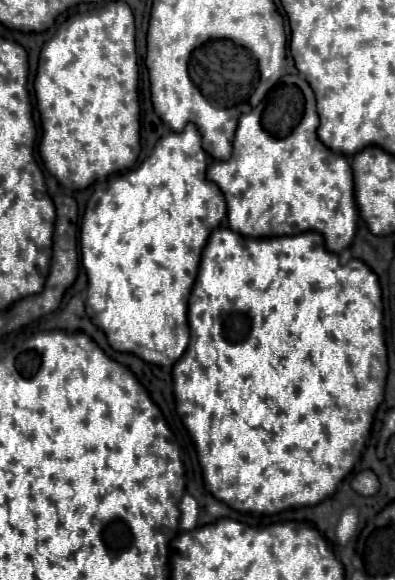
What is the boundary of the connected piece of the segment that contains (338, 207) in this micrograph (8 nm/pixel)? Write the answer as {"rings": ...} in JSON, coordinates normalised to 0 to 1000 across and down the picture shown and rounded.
{"rings":[[[765,128],[714,131],[689,159],[638,193],[608,203],[587,269],[577,276],[542,279],[527,290],[527,310],[552,317],[572,338],[577,383],[592,400],[638,410],[684,410],[795,397],[825,410],[825,428],[851,438],[886,424],[906,383],[891,290],[876,266],[846,262],[805,241],[800,224],[800,169]]]}

